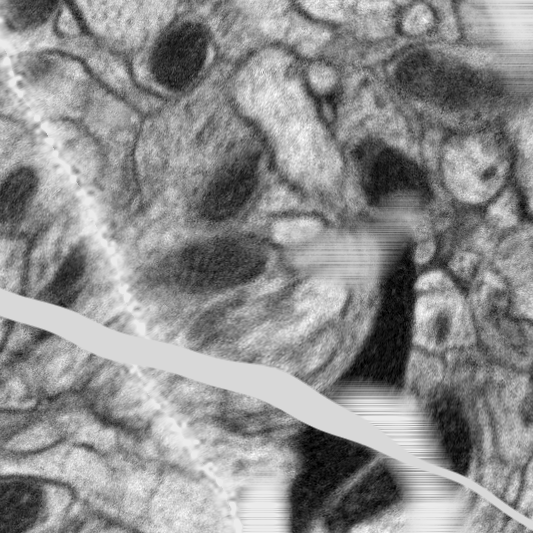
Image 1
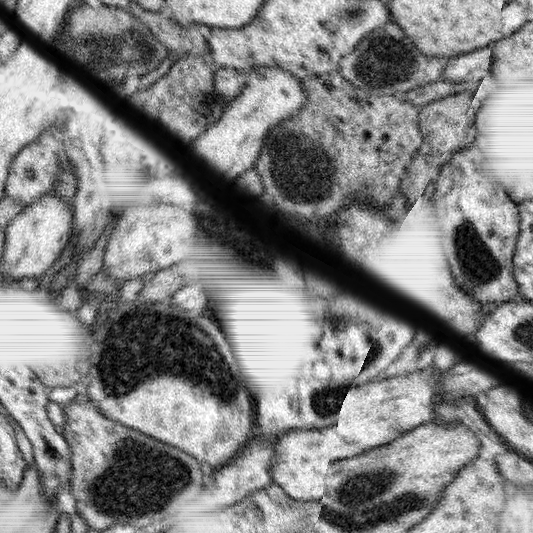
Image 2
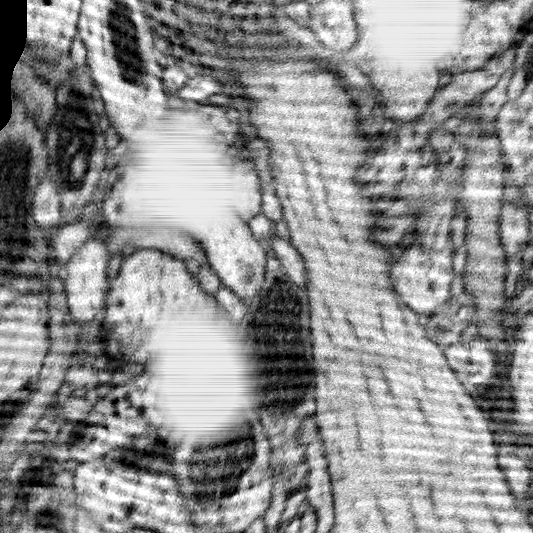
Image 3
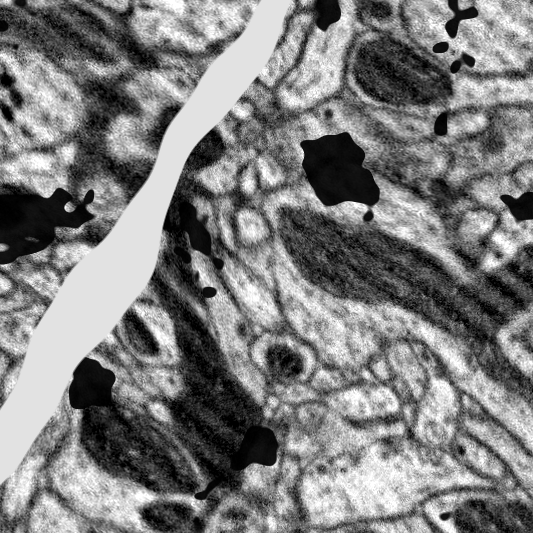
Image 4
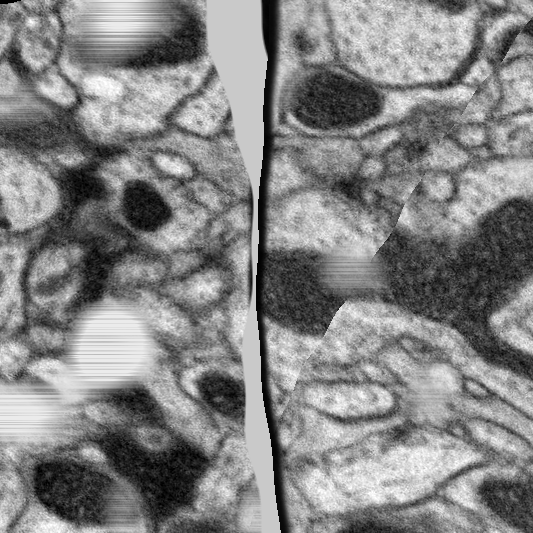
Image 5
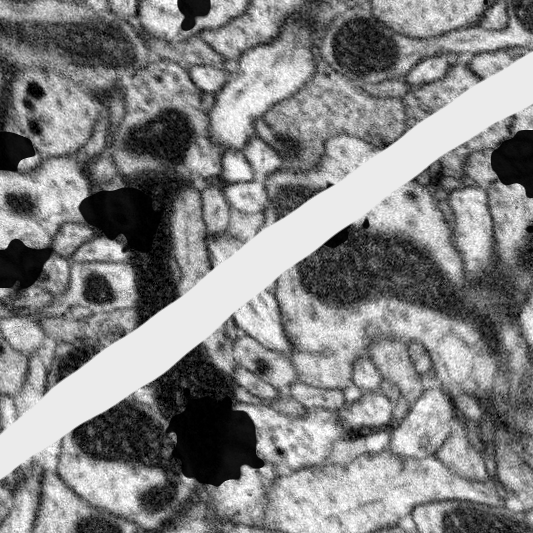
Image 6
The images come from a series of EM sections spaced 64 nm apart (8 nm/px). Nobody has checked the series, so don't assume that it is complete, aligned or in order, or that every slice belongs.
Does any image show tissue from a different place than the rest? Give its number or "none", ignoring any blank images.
3

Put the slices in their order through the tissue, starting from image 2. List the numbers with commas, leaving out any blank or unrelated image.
2, 1, 6, 4, 5

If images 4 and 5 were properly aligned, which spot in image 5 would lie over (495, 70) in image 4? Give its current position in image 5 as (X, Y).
(418, 83)

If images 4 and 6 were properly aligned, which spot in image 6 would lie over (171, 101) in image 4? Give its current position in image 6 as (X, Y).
(167, 96)

